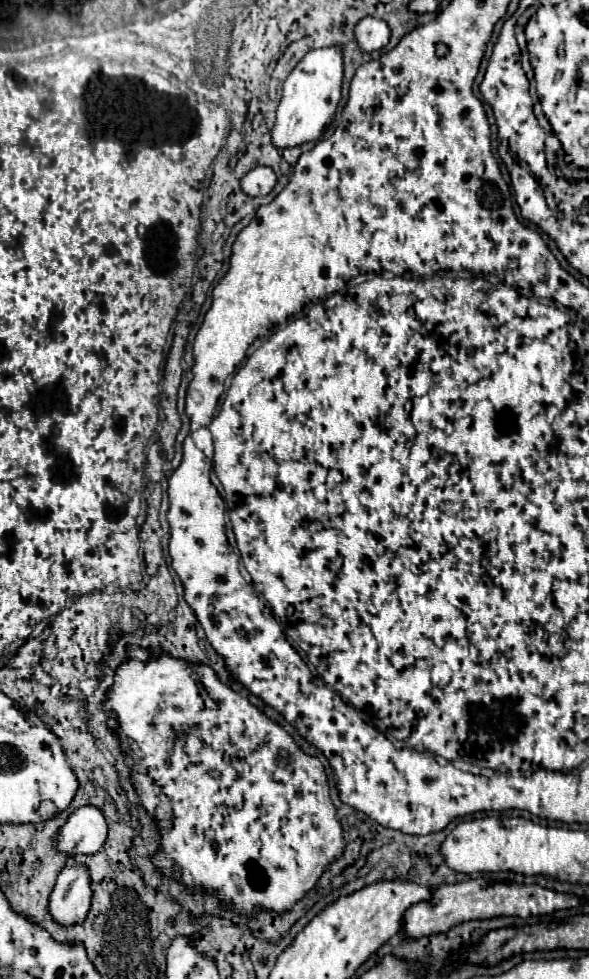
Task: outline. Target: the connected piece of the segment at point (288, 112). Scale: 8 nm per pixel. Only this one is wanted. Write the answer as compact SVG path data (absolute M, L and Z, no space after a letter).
M342 46L310 50L292 70L282 86L282 100L276 110L276 124L272 128L272 144L276 148L292 148L304 142L318 140L332 122L342 86Z

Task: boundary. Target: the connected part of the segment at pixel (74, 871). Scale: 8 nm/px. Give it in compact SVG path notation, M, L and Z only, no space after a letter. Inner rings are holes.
M66 864L50 894L50 914L60 924L74 924L86 918L92 900L90 870L84 864Z

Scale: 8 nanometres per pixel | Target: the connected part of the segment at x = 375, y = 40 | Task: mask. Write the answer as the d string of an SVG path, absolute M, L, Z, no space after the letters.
M366 16L354 26L354 38L362 52L382 50L390 40L390 28L384 20Z

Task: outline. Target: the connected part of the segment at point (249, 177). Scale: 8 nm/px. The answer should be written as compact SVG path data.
M256 166L254 170L250 170L242 180L242 190L248 194L248 196L266 196L272 192L274 184L276 184L276 174L272 168L268 166Z

